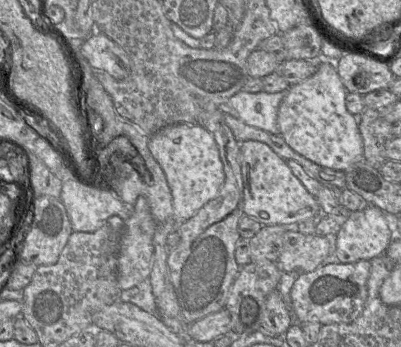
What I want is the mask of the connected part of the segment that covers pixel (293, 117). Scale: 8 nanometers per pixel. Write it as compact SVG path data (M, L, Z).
M322 59L311 77L288 89L278 110L280 135L305 158L327 168L346 171L365 159L358 118L347 110L346 95L335 62Z

